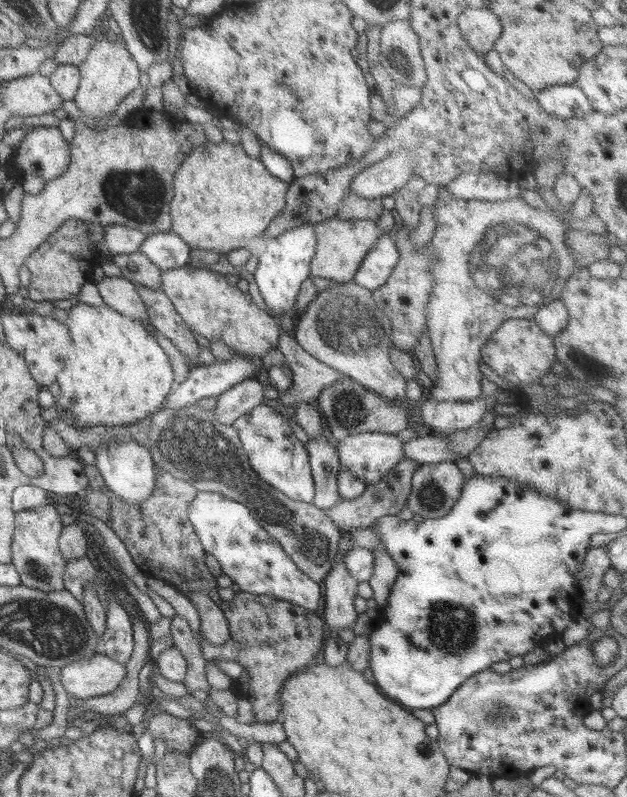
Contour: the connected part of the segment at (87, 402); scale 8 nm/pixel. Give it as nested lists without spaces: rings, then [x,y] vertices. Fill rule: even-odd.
[[[83,302],[74,305],[68,311],[68,317],[63,322],[70,331],[71,337],[75,340],[75,348],[72,352],[72,357],[68,357],[68,359],[65,360],[64,368],[57,378],[58,384],[60,385],[60,397],[58,398],[58,402],[66,412],[69,412],[71,416],[73,416],[72,421],[75,427],[98,426],[112,428],[114,426],[124,426],[124,424],[128,425],[135,422],[139,424],[140,420],[143,418],[161,410],[161,407],[165,404],[164,402],[166,402],[166,398],[168,398],[168,395],[170,395],[170,392],[172,392],[174,388],[174,371],[172,371],[172,366],[168,361],[168,355],[166,355],[162,346],[160,346],[156,338],[146,330],[144,325],[124,316],[122,313],[116,312],[116,310],[110,308],[106,303],[100,306],[92,306]]]

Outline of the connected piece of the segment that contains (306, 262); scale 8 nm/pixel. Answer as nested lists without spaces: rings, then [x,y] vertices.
[[[306,223],[283,232],[279,237],[270,239],[266,251],[259,256],[259,264],[251,278],[255,280],[268,308],[279,316],[288,312],[296,322],[299,313],[295,312],[295,300],[302,283],[311,277],[310,264],[316,253],[315,224]]]

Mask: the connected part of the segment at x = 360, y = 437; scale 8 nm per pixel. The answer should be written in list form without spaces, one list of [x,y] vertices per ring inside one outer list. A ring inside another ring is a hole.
[[[374,432],[351,434],[335,442],[341,466],[367,485],[385,479],[405,457],[403,444],[398,435]]]

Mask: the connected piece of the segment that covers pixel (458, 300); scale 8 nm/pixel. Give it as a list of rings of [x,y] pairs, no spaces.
[[[438,187],[438,199],[433,206],[436,229],[426,250],[432,258],[431,273],[436,286],[427,302],[425,315],[437,362],[437,382],[427,391],[426,397],[436,402],[470,402],[482,395],[480,381],[484,377],[478,366],[481,348],[488,336],[505,320],[533,320],[537,309],[555,301],[561,295],[564,281],[581,268],[564,243],[565,232],[571,225],[566,225],[563,218],[556,215],[559,210],[567,212],[571,218],[573,204],[560,202],[549,211],[540,211],[522,198],[496,202],[456,199],[446,187]]]

